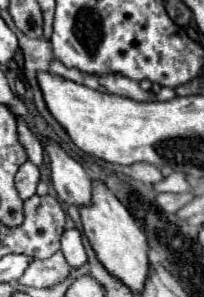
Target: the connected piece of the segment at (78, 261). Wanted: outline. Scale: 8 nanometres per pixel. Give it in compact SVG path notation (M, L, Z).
M78 229L64 231L64 235L62 235L62 247L60 249L62 249L66 261L70 263L70 267L82 267L88 261Z

